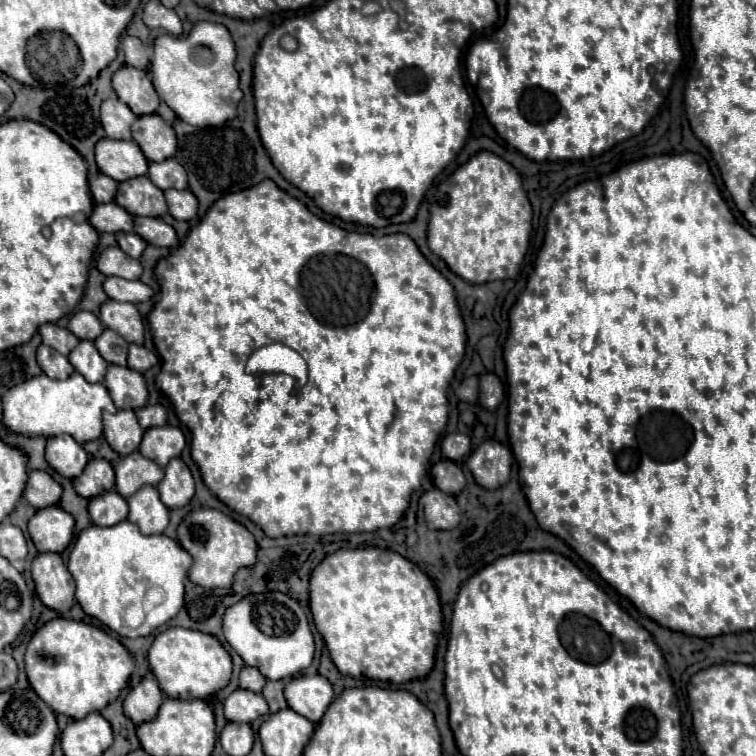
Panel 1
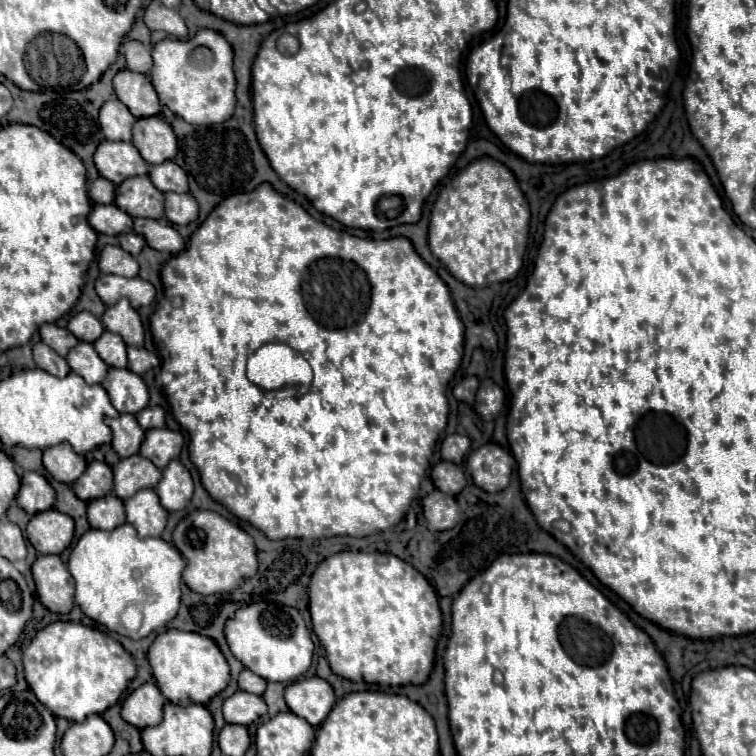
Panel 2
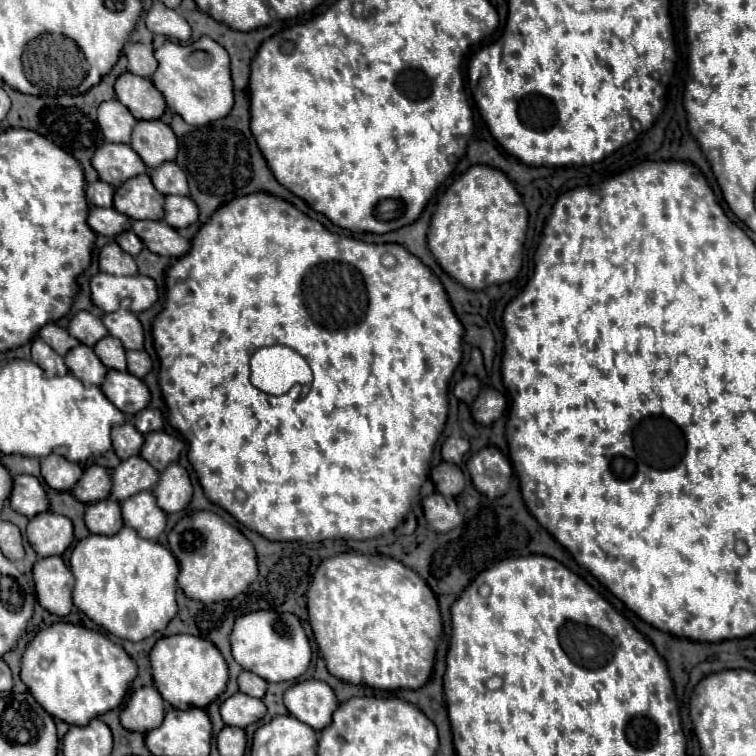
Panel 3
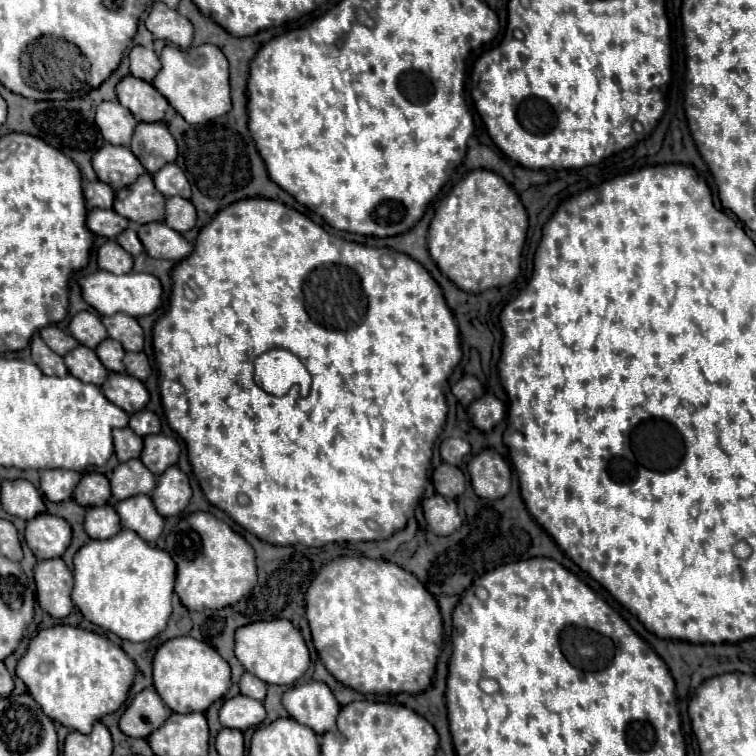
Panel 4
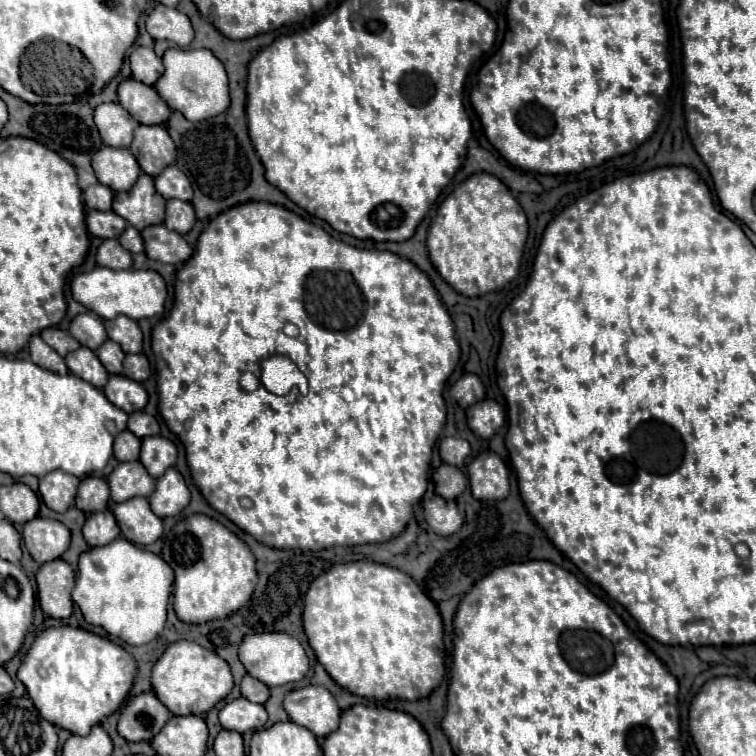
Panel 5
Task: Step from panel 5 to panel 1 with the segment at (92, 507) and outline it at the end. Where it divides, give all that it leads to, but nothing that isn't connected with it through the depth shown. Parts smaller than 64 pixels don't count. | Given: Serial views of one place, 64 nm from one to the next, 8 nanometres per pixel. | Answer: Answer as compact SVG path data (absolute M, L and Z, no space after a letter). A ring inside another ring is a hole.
M90 458L86 470L72 480L76 492L84 498L94 498L108 490L114 490L114 470L104 458Z

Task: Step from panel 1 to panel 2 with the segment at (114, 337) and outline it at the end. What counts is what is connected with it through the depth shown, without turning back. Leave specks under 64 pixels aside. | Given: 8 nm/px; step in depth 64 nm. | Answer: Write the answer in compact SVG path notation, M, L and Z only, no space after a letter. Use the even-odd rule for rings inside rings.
M104 332L96 342L94 348L98 352L98 356L108 364L108 366L116 366L116 368L126 368L126 344L122 342L122 338L118 338L118 334L112 332Z

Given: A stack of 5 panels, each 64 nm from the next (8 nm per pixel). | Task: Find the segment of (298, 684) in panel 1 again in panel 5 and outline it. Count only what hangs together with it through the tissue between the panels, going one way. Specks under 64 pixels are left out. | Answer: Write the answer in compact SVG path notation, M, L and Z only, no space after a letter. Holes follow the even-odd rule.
M310 684L288 692L284 698L284 710L292 722L312 730L320 738L338 728L340 708L324 686Z

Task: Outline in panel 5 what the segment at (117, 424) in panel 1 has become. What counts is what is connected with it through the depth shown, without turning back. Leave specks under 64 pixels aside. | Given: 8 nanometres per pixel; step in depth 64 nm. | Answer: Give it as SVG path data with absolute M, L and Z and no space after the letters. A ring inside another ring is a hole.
M122 430L118 438L114 438L114 456L118 462L130 462L138 460L140 454L140 438L130 434L130 430Z

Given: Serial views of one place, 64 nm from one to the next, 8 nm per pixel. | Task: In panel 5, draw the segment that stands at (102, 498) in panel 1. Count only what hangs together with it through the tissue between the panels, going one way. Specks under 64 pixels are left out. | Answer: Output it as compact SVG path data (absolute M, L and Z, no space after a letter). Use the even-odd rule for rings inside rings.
M110 510L88 514L82 532L88 546L104 546L106 542L112 542L114 538L120 536L118 524L114 522L114 514Z

